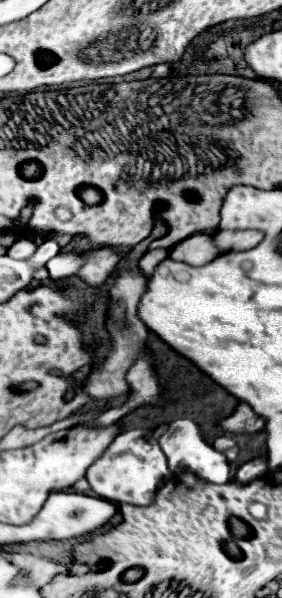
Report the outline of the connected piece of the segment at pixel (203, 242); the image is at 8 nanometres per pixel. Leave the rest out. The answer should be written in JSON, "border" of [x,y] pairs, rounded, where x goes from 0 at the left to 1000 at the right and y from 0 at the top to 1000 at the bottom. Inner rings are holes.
{"border":[[[745,390],[681,393],[681,396],[652,400],[645,406],[617,410],[603,416],[610,433],[660,436],[660,440],[681,440],[681,443],[723,443],[723,440],[752,436],[773,423],[780,423],[780,416],[759,413]]]}

